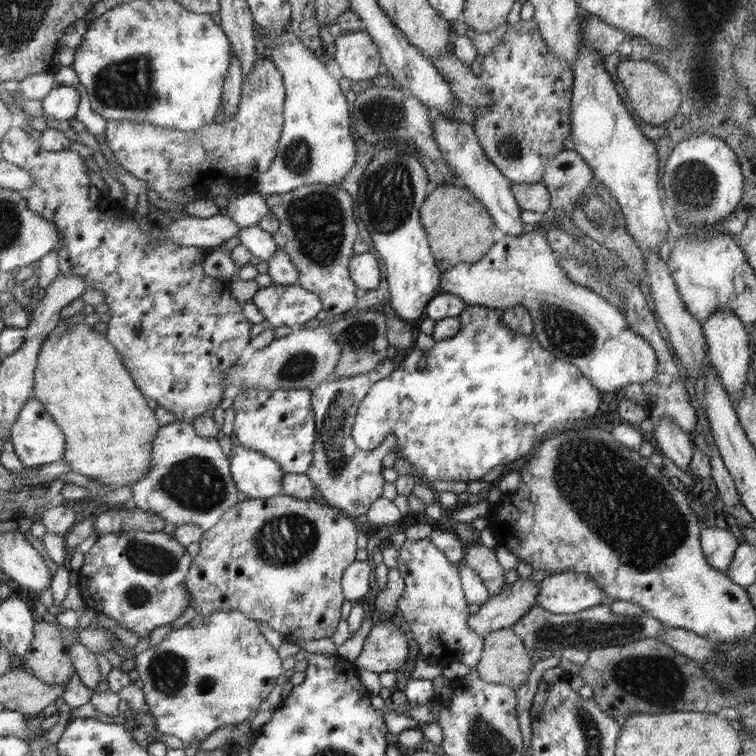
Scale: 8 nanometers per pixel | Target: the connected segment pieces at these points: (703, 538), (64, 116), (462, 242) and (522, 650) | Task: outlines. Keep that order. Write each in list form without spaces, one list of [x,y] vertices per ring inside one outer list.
[[[705,527],[700,535],[700,542],[703,542],[703,553],[707,555],[708,562],[720,572],[724,572],[732,562],[740,537],[736,531]]]
[[[57,84],[41,100],[44,117],[70,121],[76,115],[79,100],[80,95],[74,87]]]
[[[445,179],[429,194],[419,210],[419,219],[427,231],[440,273],[454,269],[461,262],[478,262],[494,244],[494,219],[487,207],[470,190],[453,179]]]
[[[509,627],[488,633],[484,640],[483,655],[475,666],[479,677],[514,690],[524,686],[533,663],[523,639]]]

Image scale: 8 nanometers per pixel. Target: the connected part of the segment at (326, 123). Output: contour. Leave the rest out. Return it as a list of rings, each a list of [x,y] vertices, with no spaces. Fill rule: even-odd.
[[[258,30],[262,33],[262,42],[266,45],[266,55],[267,59],[272,61],[272,63],[278,66],[279,71],[283,74],[283,82],[286,84],[286,105],[283,107],[283,133],[279,140],[279,150],[271,168],[266,172],[259,174],[256,179],[256,189],[257,193],[262,194],[262,196],[273,196],[275,194],[286,194],[292,192],[295,188],[309,185],[312,183],[324,183],[324,184],[336,184],[350,172],[350,168],[354,166],[354,160],[356,160],[356,146],[354,146],[354,140],[352,140],[352,132],[350,132],[350,110],[348,110],[348,102],[346,102],[346,96],[342,94],[340,86],[338,86],[338,80],[334,76],[330,76],[330,72],[326,70],[326,66],[322,64],[322,61],[318,58],[312,50],[308,50],[307,46],[304,46],[303,42],[300,42],[297,34],[288,31],[287,33],[281,34],[278,38],[266,38],[264,32]]]

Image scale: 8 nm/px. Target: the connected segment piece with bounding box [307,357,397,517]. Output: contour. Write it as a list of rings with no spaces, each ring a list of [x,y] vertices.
[[[384,360],[376,369],[354,378],[328,380],[311,392],[314,399],[315,422],[318,425],[318,436],[315,441],[314,461],[307,476],[314,483],[316,491],[326,502],[326,505],[342,510],[344,514],[358,517],[366,514],[380,496],[382,496],[383,477],[382,459],[396,451],[396,436],[388,434],[382,446],[374,450],[360,450],[351,437],[351,428],[355,424],[355,416],[362,405],[363,398],[371,390],[371,386],[390,377],[395,372],[396,362]]]

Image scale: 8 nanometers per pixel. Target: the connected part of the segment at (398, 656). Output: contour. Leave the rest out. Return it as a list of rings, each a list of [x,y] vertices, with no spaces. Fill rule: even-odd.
[[[385,617],[375,622],[368,633],[363,651],[355,659],[358,670],[370,672],[394,672],[408,661],[406,632]]]

